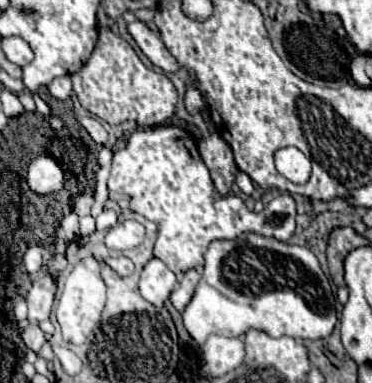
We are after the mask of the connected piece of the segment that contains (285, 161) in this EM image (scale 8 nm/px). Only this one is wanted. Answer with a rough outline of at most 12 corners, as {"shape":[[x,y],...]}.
{"shape":[[297,147],[277,149],[275,163],[289,181],[305,183],[311,161]]}

